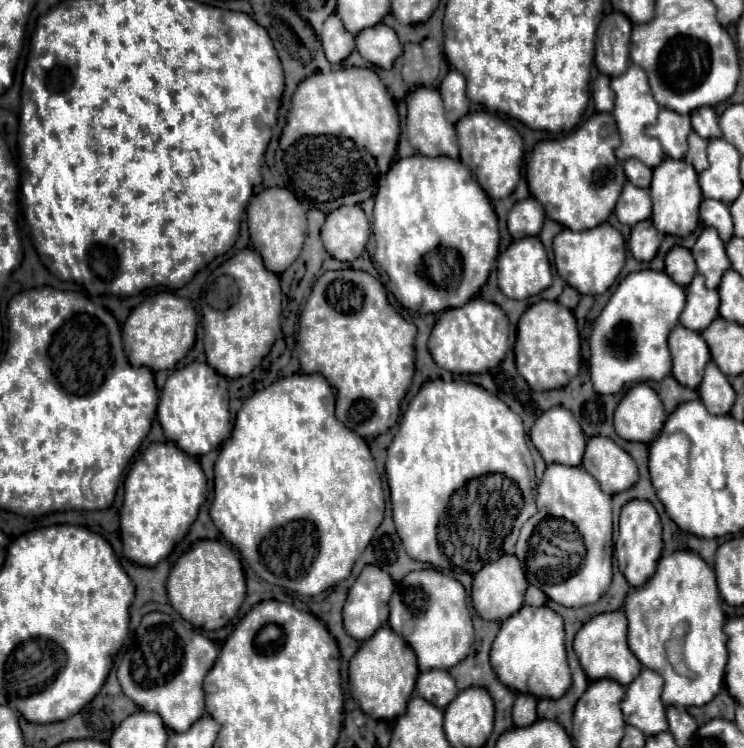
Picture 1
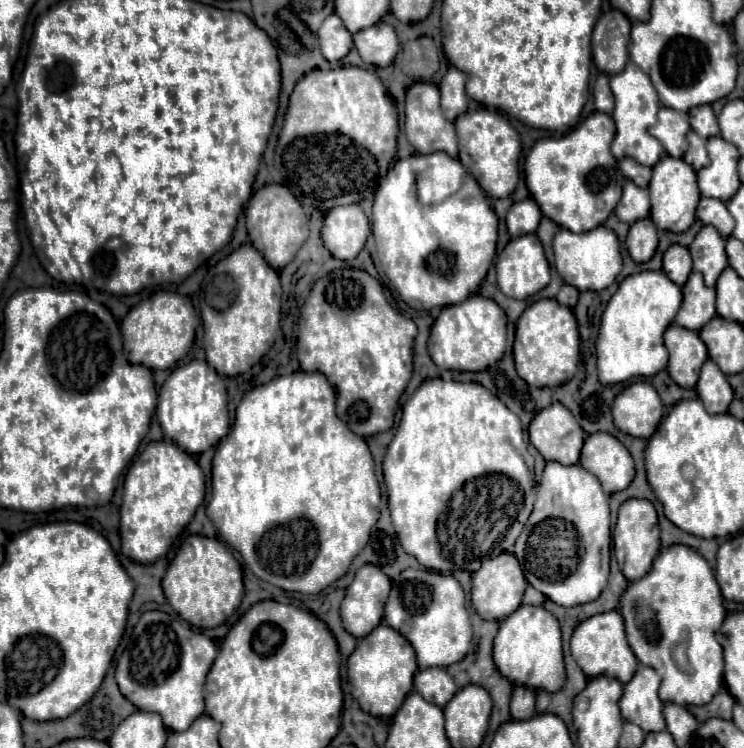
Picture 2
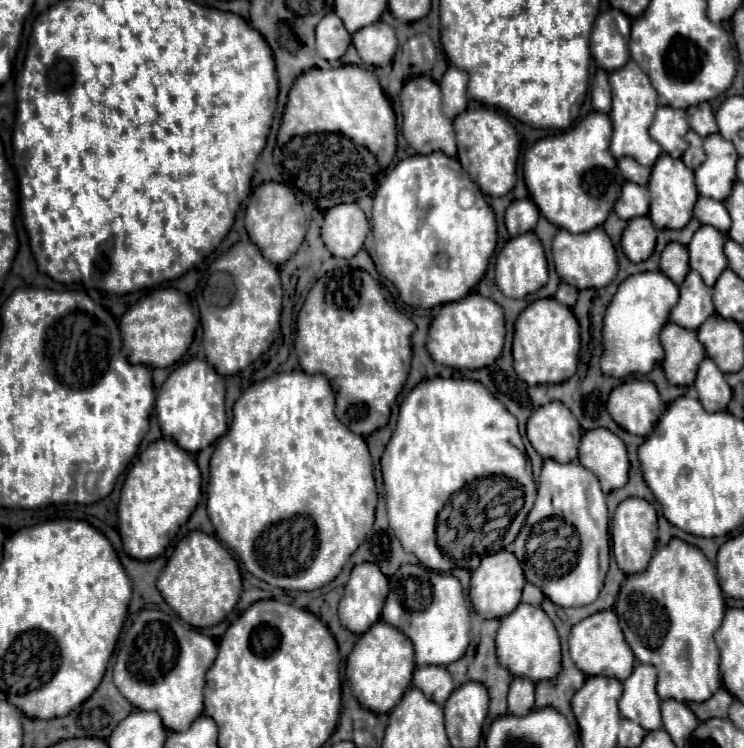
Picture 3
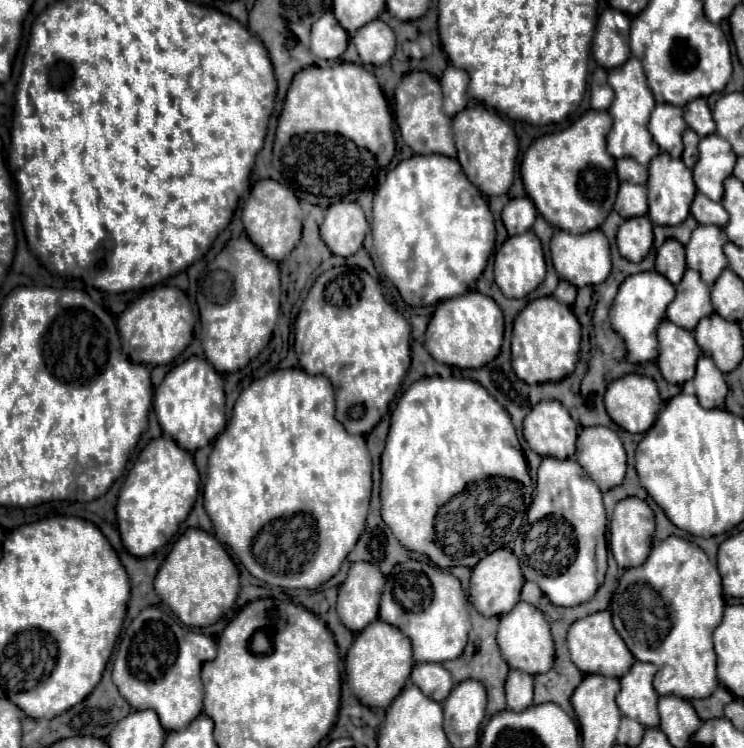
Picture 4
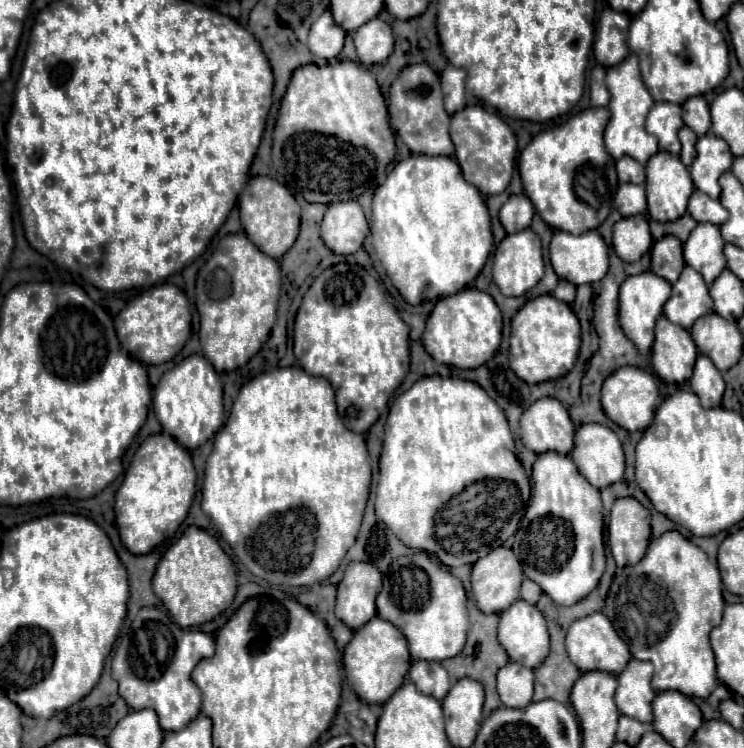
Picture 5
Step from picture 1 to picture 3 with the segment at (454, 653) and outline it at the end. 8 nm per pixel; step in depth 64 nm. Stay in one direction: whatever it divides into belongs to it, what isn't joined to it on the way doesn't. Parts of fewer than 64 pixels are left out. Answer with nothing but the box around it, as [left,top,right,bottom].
[382,566,470,666]

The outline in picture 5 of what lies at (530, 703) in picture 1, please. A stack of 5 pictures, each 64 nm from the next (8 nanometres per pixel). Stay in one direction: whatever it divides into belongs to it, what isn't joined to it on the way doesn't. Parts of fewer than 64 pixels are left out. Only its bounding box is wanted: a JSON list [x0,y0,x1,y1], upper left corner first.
[496,662,534,708]

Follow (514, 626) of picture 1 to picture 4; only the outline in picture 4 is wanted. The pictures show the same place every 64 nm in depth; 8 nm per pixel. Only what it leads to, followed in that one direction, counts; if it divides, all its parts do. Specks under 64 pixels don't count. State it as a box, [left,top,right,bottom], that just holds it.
[498,602,556,676]

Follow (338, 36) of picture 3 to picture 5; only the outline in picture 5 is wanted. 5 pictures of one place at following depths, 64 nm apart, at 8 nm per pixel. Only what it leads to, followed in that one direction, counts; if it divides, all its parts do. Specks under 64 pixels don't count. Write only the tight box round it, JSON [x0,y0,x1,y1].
[308,10,346,60]

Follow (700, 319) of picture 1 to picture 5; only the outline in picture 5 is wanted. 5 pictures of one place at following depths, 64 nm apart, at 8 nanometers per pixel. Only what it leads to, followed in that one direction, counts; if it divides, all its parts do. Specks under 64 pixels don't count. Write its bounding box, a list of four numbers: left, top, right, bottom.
[664,266,712,328]

